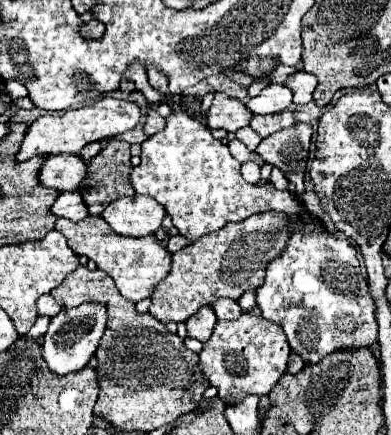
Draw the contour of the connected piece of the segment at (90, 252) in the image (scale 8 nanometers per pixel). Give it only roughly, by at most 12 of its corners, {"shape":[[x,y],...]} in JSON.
{"shape":[[98,215],[58,219],[76,255],[114,279],[132,303],[172,267],[154,235],[122,237]]}

